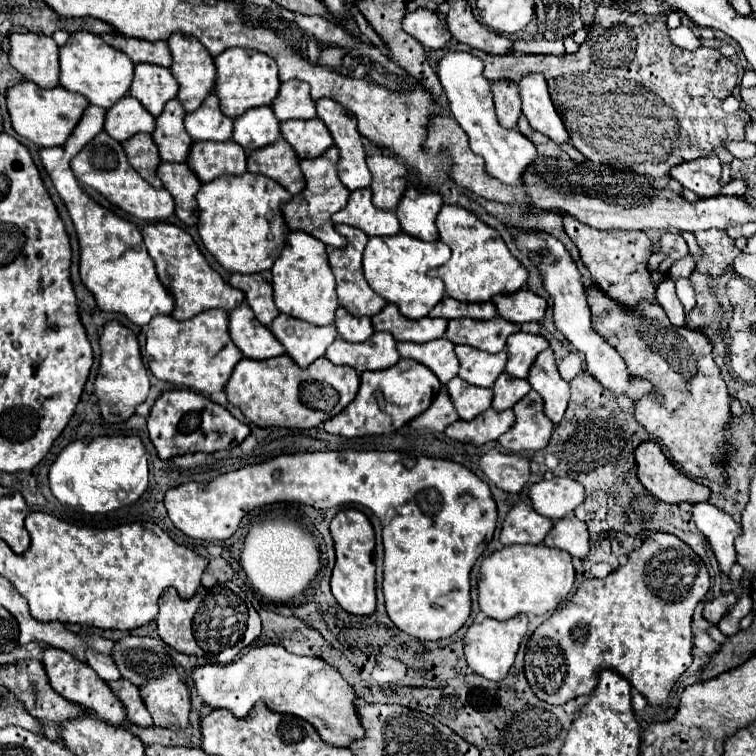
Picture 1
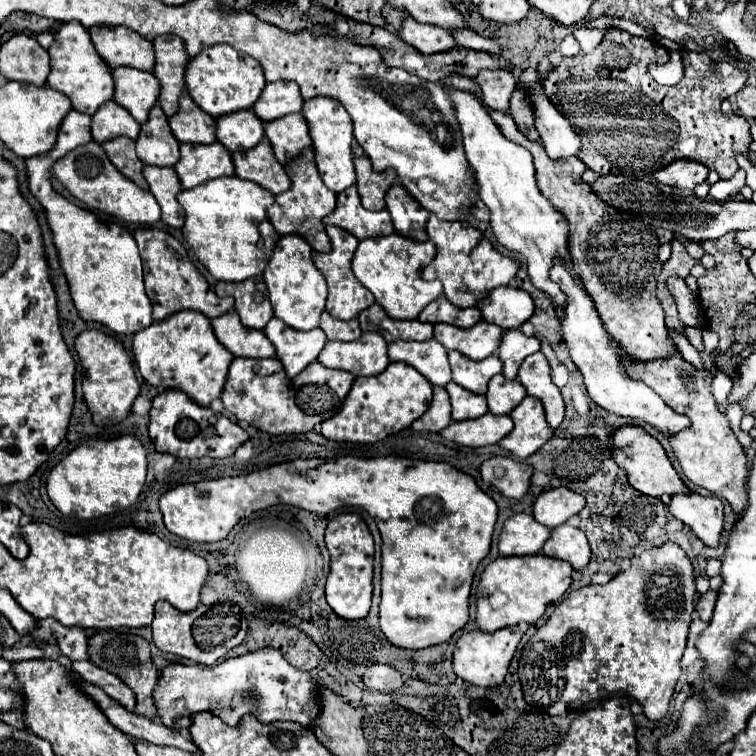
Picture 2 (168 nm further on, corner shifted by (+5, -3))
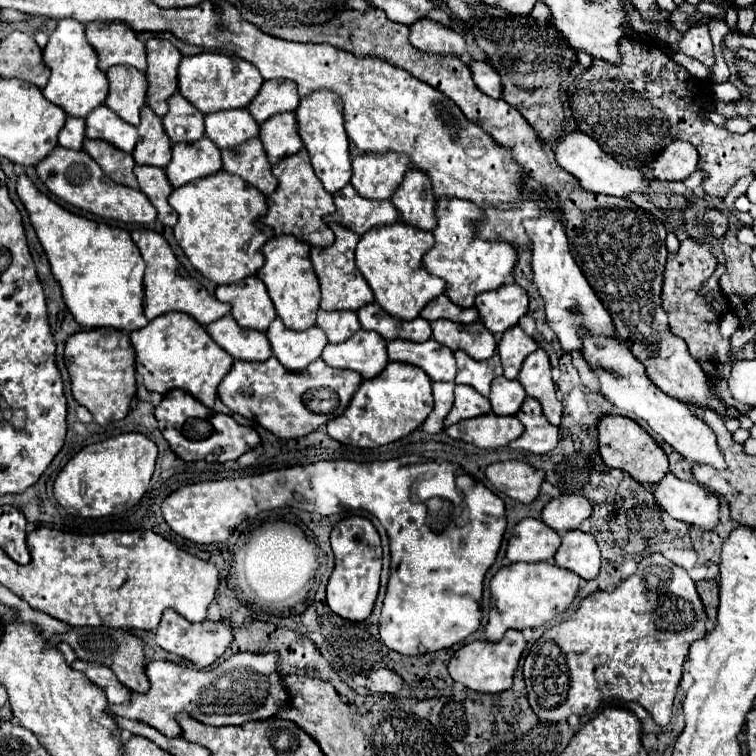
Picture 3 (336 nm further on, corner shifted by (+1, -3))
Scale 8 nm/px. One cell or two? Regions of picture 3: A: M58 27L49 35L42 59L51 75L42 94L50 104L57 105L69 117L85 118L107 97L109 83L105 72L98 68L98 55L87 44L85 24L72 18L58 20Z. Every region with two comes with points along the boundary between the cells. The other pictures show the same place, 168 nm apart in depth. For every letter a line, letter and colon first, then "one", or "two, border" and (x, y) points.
A: one

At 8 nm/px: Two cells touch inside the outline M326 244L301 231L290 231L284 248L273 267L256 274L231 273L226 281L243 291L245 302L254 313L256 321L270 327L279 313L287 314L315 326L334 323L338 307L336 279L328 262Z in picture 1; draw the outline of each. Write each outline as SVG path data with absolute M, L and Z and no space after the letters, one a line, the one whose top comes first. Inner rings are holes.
M290 231L284 248L270 271L274 302L282 314L298 318L315 326L334 323L338 307L336 279L328 262L326 244L301 231Z
M270 270L256 274L231 273L226 281L233 288L243 291L245 302L254 313L256 321L270 327L273 320L279 316L279 310L274 302L272 274Z

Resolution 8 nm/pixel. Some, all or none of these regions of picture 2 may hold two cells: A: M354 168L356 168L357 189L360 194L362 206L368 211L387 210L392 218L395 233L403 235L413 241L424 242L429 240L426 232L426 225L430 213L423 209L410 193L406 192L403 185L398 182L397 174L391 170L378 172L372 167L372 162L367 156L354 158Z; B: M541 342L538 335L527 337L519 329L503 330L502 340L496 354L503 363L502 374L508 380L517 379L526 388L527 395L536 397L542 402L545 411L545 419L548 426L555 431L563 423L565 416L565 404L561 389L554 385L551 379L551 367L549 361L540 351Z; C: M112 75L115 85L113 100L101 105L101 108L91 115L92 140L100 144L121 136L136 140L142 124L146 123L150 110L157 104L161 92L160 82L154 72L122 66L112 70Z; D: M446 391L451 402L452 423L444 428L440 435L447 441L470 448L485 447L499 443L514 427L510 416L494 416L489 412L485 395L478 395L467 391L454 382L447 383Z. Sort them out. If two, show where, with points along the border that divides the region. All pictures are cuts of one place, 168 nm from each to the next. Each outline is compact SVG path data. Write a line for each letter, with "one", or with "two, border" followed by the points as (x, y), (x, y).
A: two, border (397, 180), (384, 195), (384, 206), (386, 209)
B: two, border (539, 351), (530, 354), (519, 365), (517, 378)
C: two, border (113, 100), (121, 104), (140, 126)
D: two, border (488, 412), (474, 418), (453, 420)

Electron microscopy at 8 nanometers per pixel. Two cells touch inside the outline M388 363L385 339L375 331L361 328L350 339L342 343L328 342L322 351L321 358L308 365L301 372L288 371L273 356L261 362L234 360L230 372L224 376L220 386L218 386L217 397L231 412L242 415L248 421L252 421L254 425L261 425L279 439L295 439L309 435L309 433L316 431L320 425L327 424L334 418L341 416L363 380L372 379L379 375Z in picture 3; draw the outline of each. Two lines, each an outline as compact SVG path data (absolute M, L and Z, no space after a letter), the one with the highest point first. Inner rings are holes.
M361 328L342 343L328 342L321 359L330 367L355 371L363 380L372 379L389 363L387 342L375 331Z
M270 356L269 359L261 362L234 360L230 372L224 376L218 386L217 397L231 412L242 415L254 425L261 425L279 439L289 440L309 435L320 425L341 416L362 383L363 378L359 373L349 369L330 367L321 358L301 372L291 372L283 368L276 357Z

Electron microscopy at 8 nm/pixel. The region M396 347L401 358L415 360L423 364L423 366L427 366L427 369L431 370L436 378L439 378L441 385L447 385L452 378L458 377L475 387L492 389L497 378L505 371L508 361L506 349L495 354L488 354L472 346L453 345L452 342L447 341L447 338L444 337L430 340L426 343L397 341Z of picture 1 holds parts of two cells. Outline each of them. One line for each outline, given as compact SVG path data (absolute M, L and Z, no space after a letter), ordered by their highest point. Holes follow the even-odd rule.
M441 337L426 343L397 341L396 347L401 358L415 360L427 366L439 378L441 385L447 385L452 378L458 377L460 365L454 345L447 338Z
M454 345L454 351L460 365L458 378L475 387L492 389L508 361L506 349L488 354L472 346Z

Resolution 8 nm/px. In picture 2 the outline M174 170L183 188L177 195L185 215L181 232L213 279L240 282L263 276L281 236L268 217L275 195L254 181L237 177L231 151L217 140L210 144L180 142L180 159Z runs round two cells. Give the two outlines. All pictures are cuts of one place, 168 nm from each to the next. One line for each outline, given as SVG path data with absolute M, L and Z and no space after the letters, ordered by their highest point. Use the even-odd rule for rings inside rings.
M217 140L210 144L180 142L180 159L174 170L183 189L197 187L209 179L235 175L231 151Z
M235 174L183 189L177 198L185 215L181 232L195 257L215 281L240 282L263 276L281 236L268 217L268 209L275 203L271 191Z

